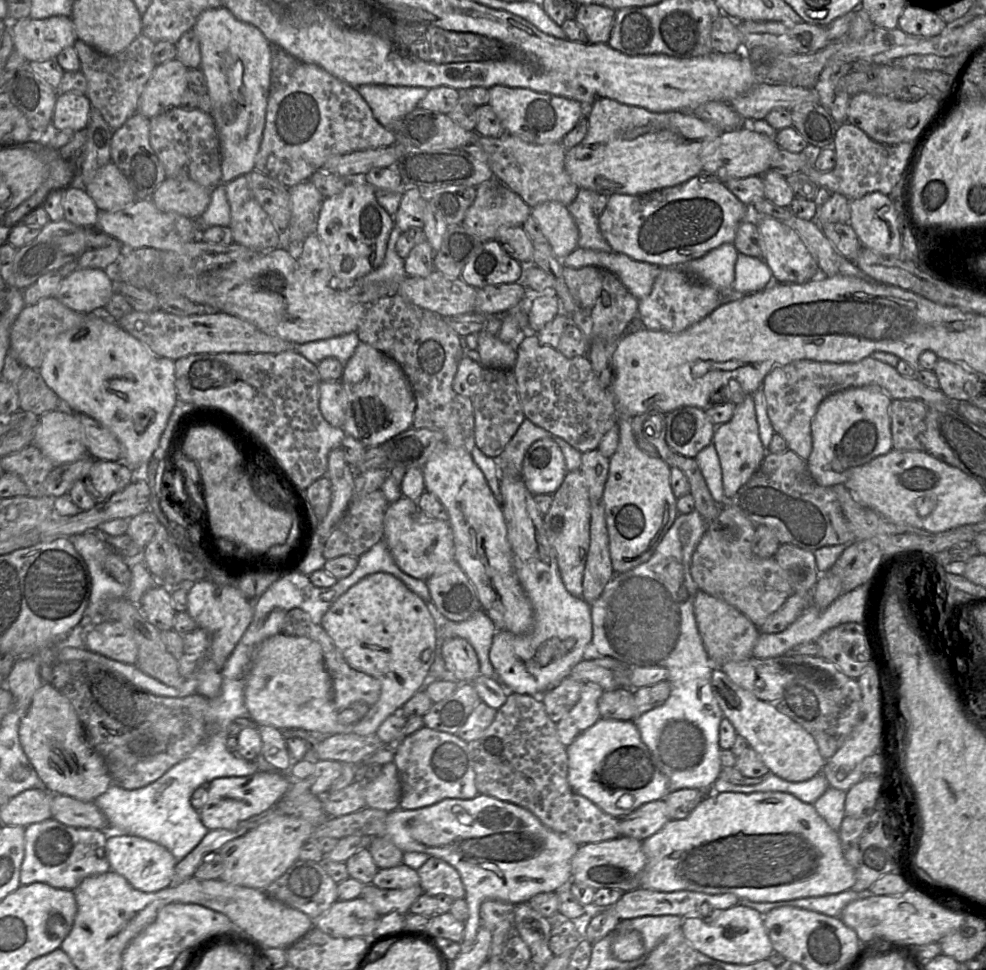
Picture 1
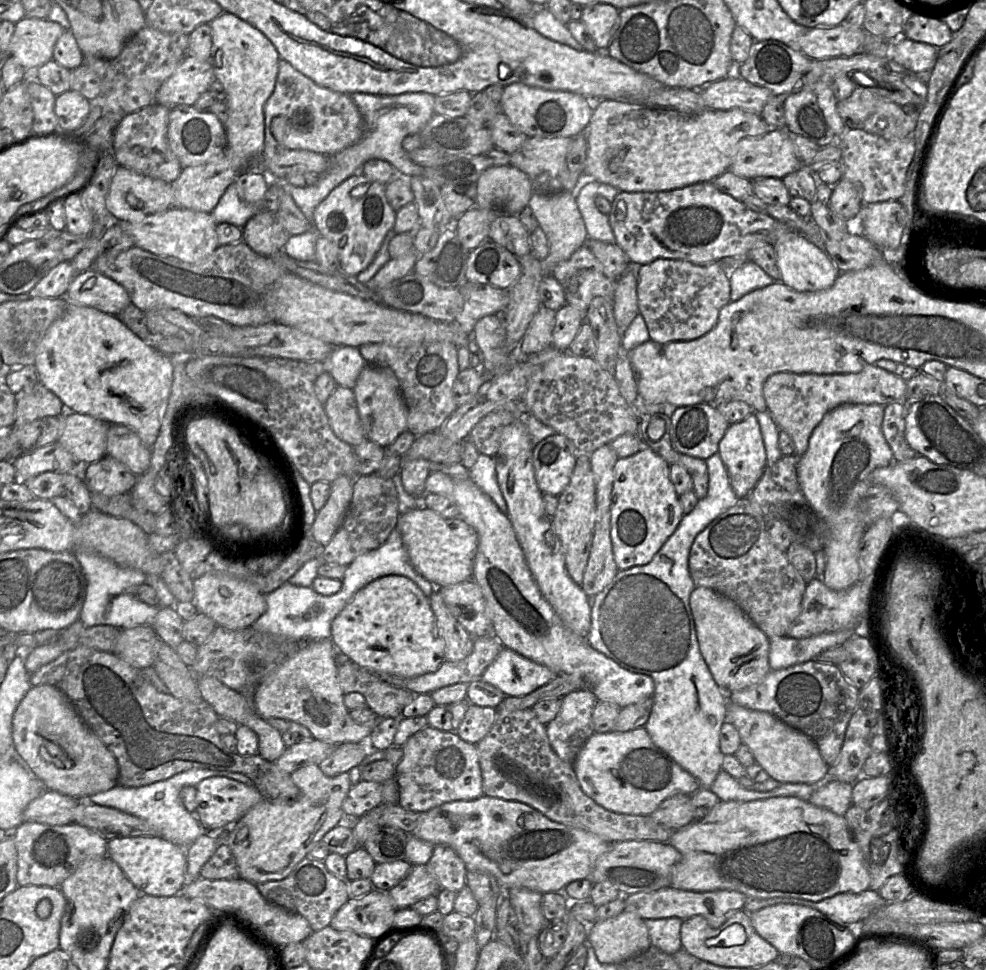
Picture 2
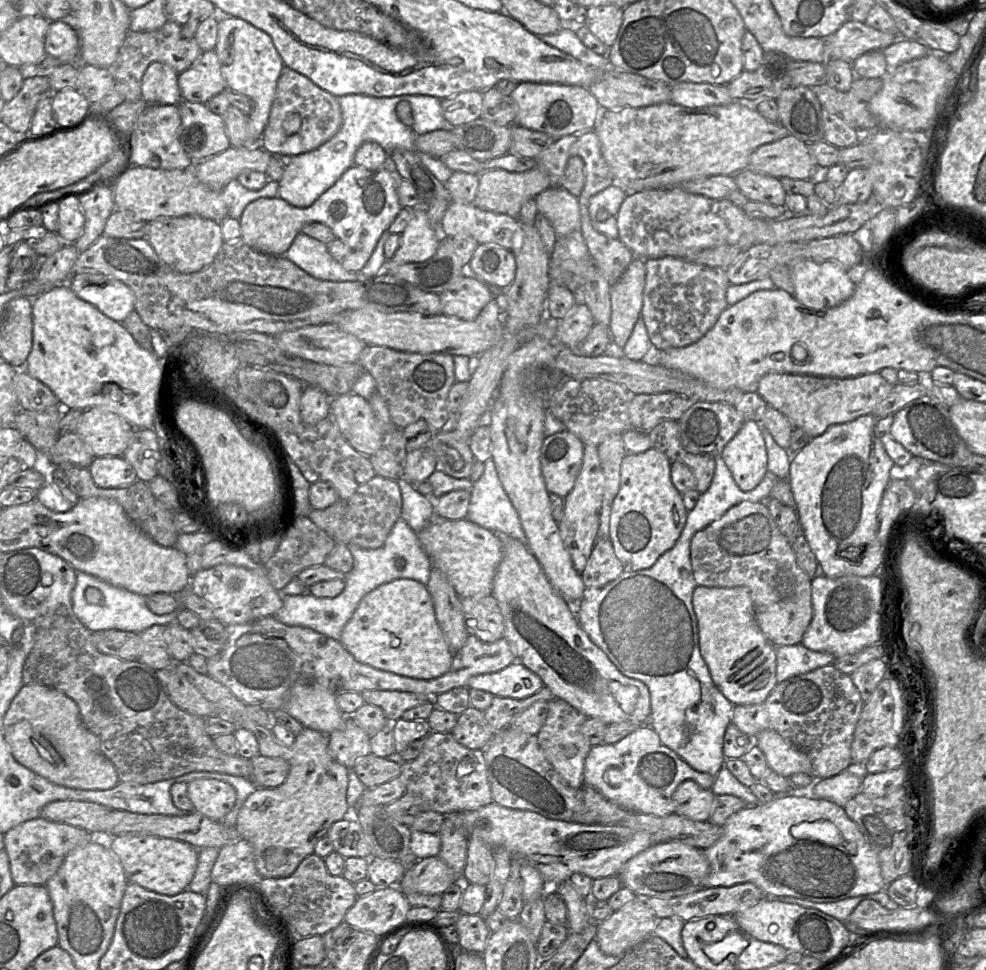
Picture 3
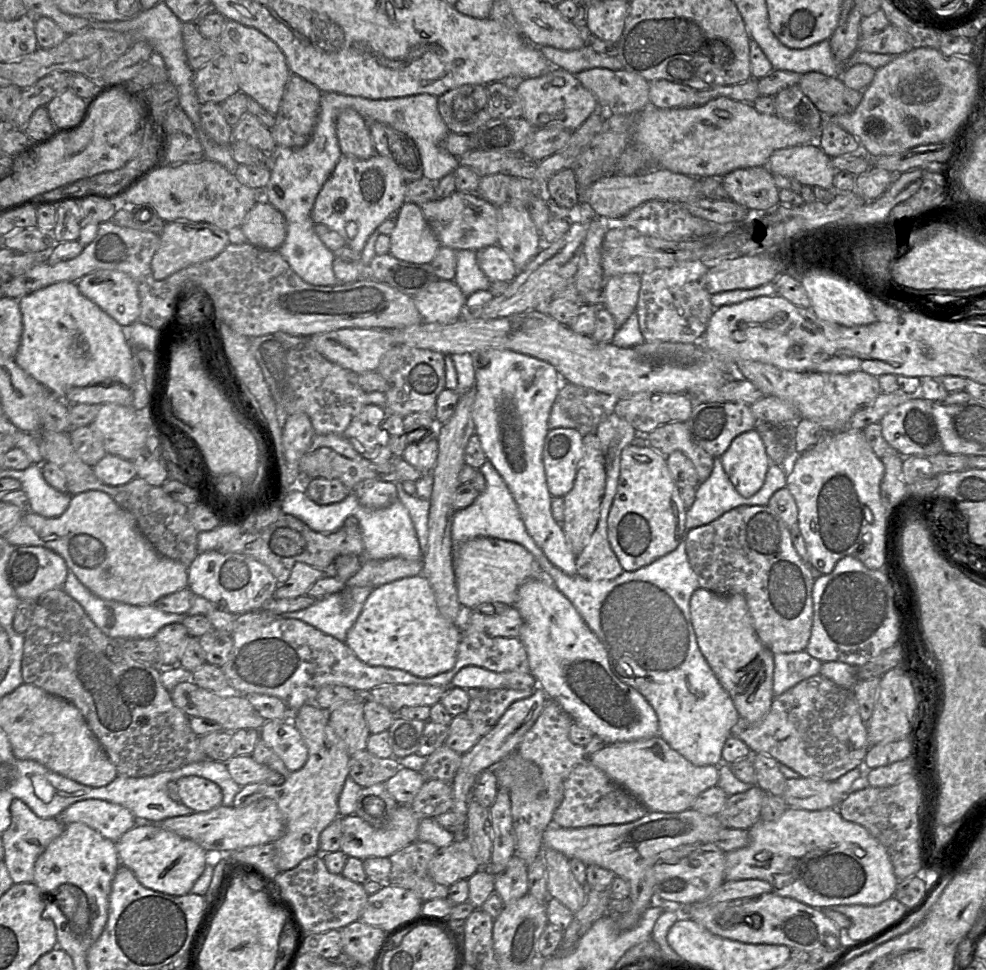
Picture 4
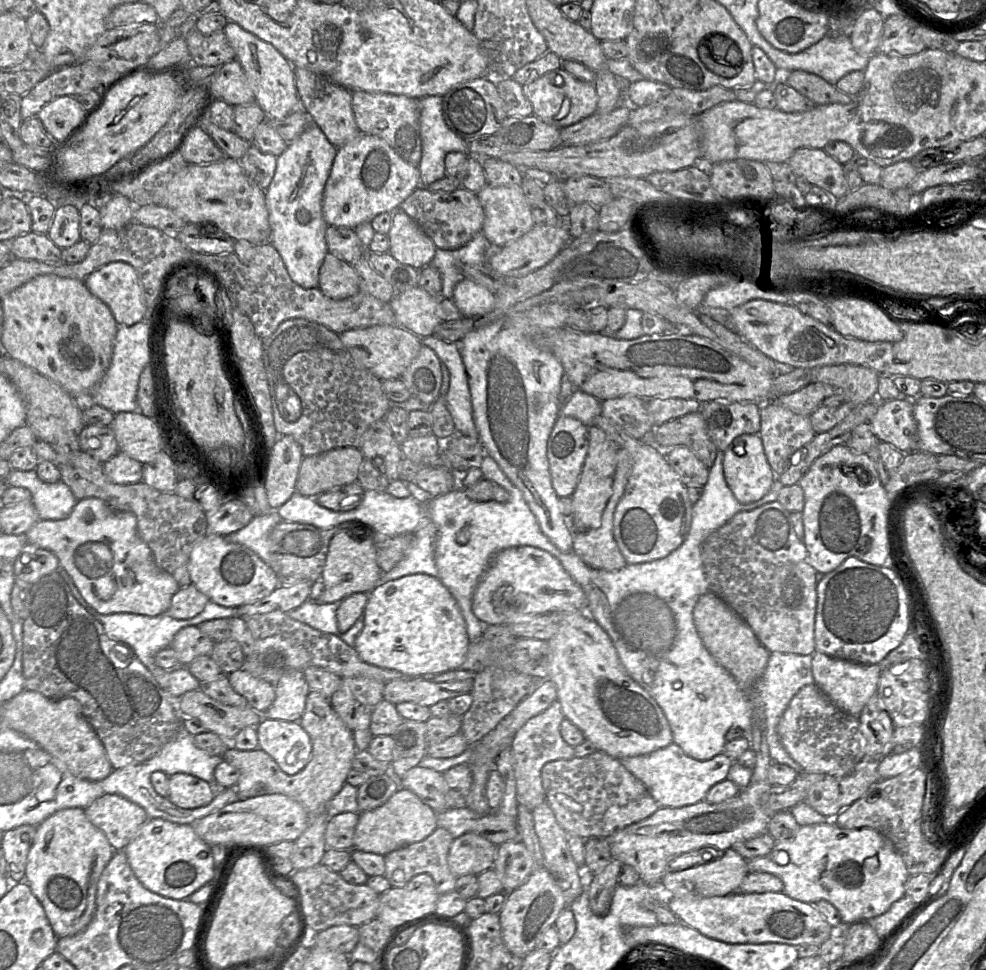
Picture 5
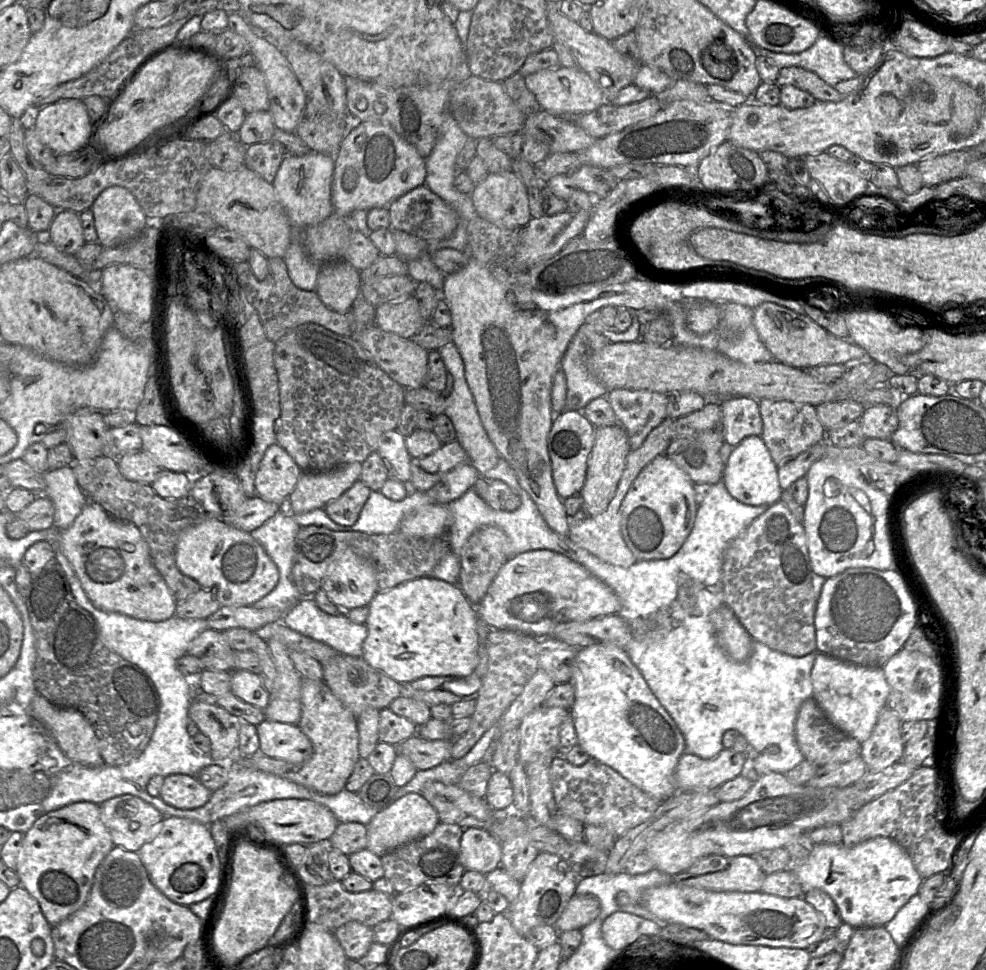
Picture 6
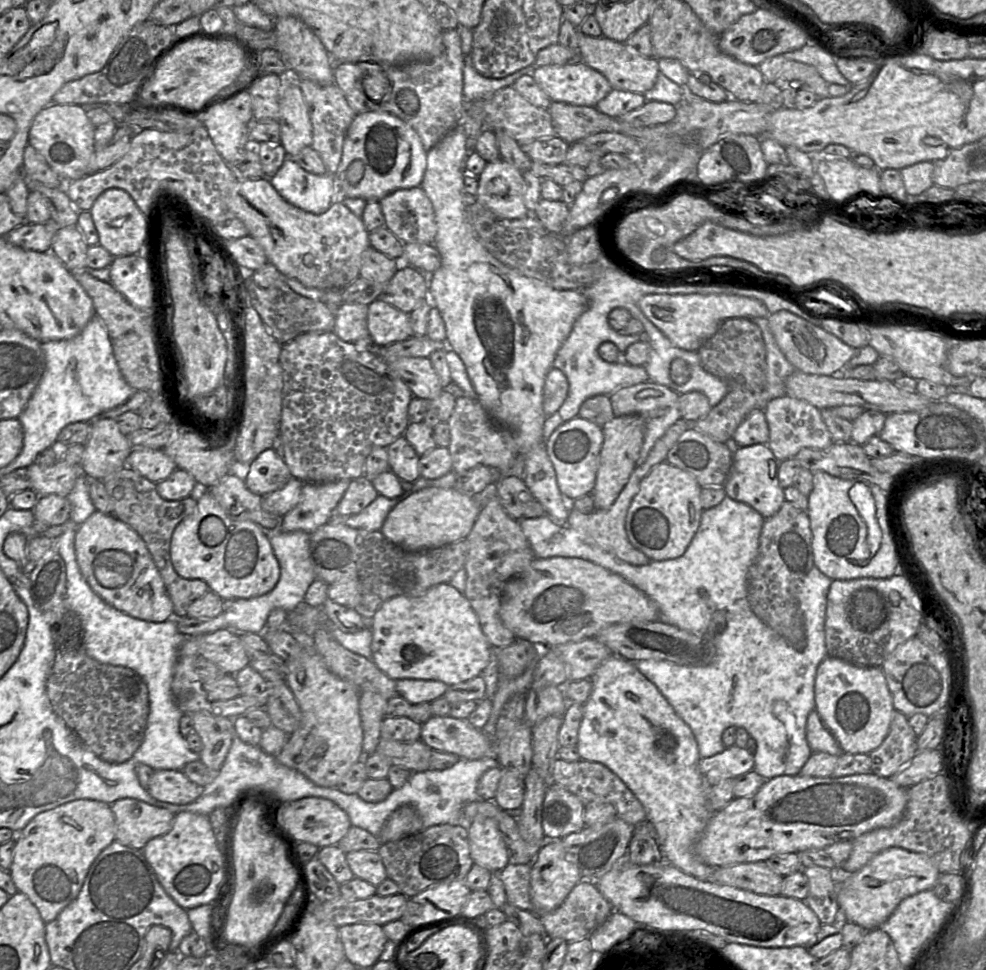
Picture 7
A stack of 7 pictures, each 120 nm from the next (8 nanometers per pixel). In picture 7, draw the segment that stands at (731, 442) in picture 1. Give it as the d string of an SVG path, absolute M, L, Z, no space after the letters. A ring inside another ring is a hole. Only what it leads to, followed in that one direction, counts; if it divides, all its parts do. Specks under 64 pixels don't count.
M767 444L740 447L733 455L730 473L723 485L726 495L733 500L748 504L764 518L773 516L785 501L784 489L777 477L778 464L779 461Z

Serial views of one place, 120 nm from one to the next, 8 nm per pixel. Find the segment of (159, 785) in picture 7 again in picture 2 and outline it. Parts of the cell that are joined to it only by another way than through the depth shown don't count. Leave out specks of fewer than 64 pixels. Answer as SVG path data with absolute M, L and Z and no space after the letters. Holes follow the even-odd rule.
M226 777L203 779L195 787L195 816L205 831L238 822L263 799L254 785L246 785Z

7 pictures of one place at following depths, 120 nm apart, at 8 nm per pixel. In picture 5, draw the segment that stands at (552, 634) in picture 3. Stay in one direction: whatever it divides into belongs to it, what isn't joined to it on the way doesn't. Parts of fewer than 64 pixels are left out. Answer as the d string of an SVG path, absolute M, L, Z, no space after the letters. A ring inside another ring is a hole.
M586 612L547 613L559 616L559 627L548 640L550 680L557 689L557 702L567 720L579 728L598 751L621 760L649 754L673 743L669 723L656 701L623 668L607 632Z

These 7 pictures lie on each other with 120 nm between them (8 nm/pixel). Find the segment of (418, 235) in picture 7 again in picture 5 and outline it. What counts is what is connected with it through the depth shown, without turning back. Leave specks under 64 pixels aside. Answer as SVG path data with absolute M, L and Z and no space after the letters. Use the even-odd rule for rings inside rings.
M425 186L416 188L400 205L400 210L412 218L425 234L433 241L436 248L454 250L464 246L477 233L481 232L484 223L484 211L476 194L460 187L452 192L431 192Z

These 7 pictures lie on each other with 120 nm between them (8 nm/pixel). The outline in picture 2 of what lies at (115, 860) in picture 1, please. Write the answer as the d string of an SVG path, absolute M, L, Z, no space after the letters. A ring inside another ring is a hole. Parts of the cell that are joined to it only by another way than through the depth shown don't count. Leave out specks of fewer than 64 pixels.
M118 837L107 840L107 855L115 861L140 893L174 896L187 882L186 849L161 837Z

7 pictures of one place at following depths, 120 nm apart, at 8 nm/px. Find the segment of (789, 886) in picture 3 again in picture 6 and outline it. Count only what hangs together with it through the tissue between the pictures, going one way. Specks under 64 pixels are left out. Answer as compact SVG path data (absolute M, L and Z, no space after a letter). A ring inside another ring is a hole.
M881 836L854 846L815 844L805 860L793 861L787 870L796 875L803 894L811 889L826 892L837 905L842 922L853 928L885 926L918 894L923 882L907 851L896 841Z

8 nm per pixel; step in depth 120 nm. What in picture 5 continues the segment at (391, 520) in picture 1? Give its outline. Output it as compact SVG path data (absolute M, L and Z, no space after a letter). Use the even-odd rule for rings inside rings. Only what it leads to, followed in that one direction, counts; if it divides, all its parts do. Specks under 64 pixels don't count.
M533 546L511 547L495 555L477 585L472 611L485 625L527 622L547 613L586 612L587 598L582 588L549 552Z

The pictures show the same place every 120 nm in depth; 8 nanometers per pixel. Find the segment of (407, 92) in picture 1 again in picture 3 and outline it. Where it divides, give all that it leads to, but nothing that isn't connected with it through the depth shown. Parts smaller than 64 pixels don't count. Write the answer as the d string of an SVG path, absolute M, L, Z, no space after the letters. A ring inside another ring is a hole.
M344 95L338 97L341 108L342 125L339 131L327 142L315 150L290 157L281 180L278 182L277 197L299 208L311 206L326 190L335 184L343 173L354 165L357 149L364 142L375 142L387 153L395 149L416 152L424 166L443 184L447 182L451 171L440 158L418 152L415 146L417 136L440 130L450 129L443 117L440 99L429 95L400 95L393 97L373 97L368 95ZM400 102L410 105L413 123L405 125L396 115L396 106Z

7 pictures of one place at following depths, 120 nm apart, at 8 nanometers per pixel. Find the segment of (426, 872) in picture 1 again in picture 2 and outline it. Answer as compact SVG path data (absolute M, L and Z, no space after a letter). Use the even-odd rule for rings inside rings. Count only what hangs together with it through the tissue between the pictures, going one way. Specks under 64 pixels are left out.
M434 846L427 866L436 877L441 889L458 893L466 887L466 866L449 846Z

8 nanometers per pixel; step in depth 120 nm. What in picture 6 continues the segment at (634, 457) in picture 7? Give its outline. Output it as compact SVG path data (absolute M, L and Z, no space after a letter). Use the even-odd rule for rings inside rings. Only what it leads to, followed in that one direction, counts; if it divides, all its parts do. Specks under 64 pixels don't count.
M621 424L596 428L585 483L578 494L582 500L582 510L588 517L597 516L607 509L615 496L630 451L628 435Z

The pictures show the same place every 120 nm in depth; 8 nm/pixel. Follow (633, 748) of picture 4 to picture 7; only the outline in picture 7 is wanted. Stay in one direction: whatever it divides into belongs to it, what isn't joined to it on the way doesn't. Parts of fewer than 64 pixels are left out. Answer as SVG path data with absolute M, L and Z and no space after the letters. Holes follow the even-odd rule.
M736 745L709 758L700 758L699 771L711 787L727 778L736 778L754 769L754 755Z

